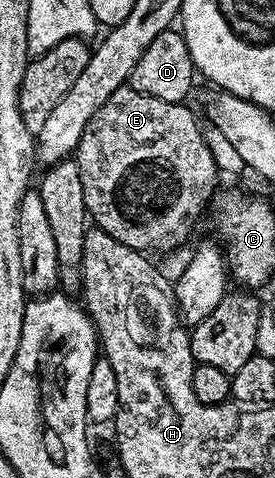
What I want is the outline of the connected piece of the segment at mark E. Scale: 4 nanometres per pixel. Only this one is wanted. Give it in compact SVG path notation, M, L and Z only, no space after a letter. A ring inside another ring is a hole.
M123 87L95 111L77 144L75 160L79 179L83 179L85 212L92 224L119 239L119 243L146 255L169 253L188 239L219 178L215 159L204 142L202 122L197 122L198 114L187 106Z

